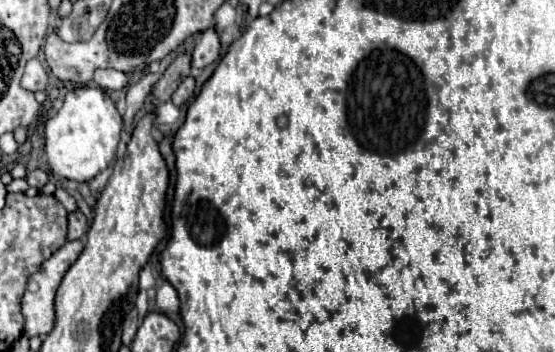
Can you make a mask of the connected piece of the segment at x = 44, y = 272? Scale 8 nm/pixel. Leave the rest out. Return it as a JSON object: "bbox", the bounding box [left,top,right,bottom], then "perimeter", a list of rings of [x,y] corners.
{"bbox":[21,240,83,336],"perimeter":[[[73,240],[73,242],[65,242],[59,250],[55,250],[51,254],[49,260],[45,260],[41,264],[41,268],[29,276],[27,280],[27,288],[25,288],[25,296],[21,302],[21,310],[23,310],[23,318],[25,318],[25,336],[47,336],[53,330],[53,322],[55,322],[55,312],[53,312],[53,298],[57,292],[57,286],[61,282],[61,278],[65,276],[67,268],[77,260],[77,256],[83,250],[83,242],[81,240]]]}

